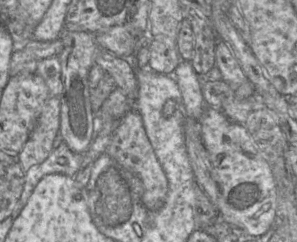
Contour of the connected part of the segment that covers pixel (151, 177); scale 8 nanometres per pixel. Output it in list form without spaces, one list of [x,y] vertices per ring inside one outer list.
[[[134,107],[119,120],[106,153],[138,179],[141,200],[149,210],[158,210],[164,205],[168,179],[146,134],[142,116]]]

